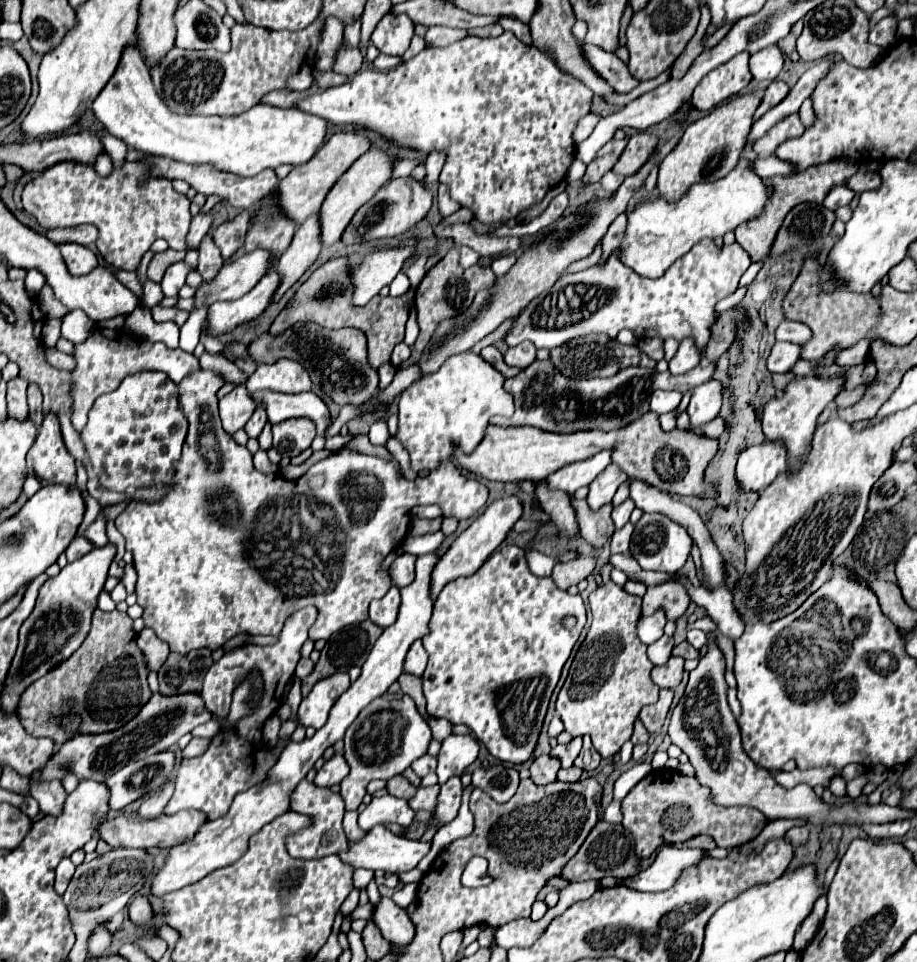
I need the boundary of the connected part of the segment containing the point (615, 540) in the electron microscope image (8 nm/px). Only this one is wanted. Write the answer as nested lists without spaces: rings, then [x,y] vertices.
[[[628,522],[624,528],[620,528],[620,530],[616,530],[616,532],[612,534],[612,540],[610,540],[610,550],[612,550],[612,554],[624,554],[624,552],[628,552],[632,528],[634,528],[634,526]]]

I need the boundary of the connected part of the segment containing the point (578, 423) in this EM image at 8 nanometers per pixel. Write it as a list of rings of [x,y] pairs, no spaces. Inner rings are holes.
[[[550,360],[534,362],[528,368],[524,368],[518,378],[510,378],[504,382],[504,390],[514,396],[514,416],[502,418],[494,416],[490,418],[490,424],[496,426],[532,426],[546,432],[556,434],[572,434],[580,430],[620,430],[622,426],[628,426],[630,422],[638,420],[650,410],[650,396],[654,390],[680,390],[688,392],[690,388],[700,386],[702,382],[708,382],[712,378],[714,364],[702,362],[694,370],[672,376],[670,372],[660,374],[656,368],[626,368],[618,370],[610,378],[592,378],[592,380],[570,380],[562,376],[558,370],[554,370],[554,364]]]

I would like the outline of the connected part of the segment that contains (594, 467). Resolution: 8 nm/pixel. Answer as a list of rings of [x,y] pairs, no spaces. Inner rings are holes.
[[[602,450],[586,460],[562,466],[560,470],[548,476],[548,488],[574,494],[578,488],[588,486],[610,462],[612,462],[612,450]]]

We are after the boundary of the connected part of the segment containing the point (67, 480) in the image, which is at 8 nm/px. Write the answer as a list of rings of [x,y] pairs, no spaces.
[[[46,414],[42,428],[30,454],[26,456],[29,476],[38,476],[42,484],[74,484],[76,466],[74,458],[64,446],[60,424],[54,414]]]

